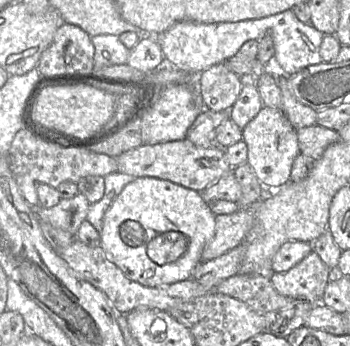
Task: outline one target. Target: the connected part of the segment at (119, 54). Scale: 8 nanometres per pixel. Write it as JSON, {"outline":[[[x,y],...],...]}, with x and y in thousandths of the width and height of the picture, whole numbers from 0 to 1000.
{"outline":[[[294,98],[260,107],[271,136],[266,208],[323,191],[363,185],[371,145],[343,118],[340,104]]]}

